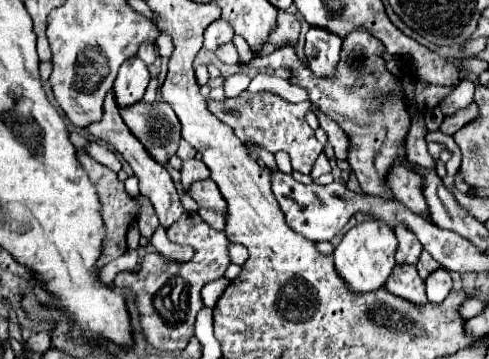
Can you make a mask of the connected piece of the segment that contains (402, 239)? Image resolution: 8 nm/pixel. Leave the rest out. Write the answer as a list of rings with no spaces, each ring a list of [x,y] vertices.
[[[398,225],[394,229],[396,237],[398,237],[398,249],[396,249],[396,263],[398,265],[416,265],[420,253],[422,253],[422,245],[416,239],[416,235],[412,231],[408,231],[404,225]]]

